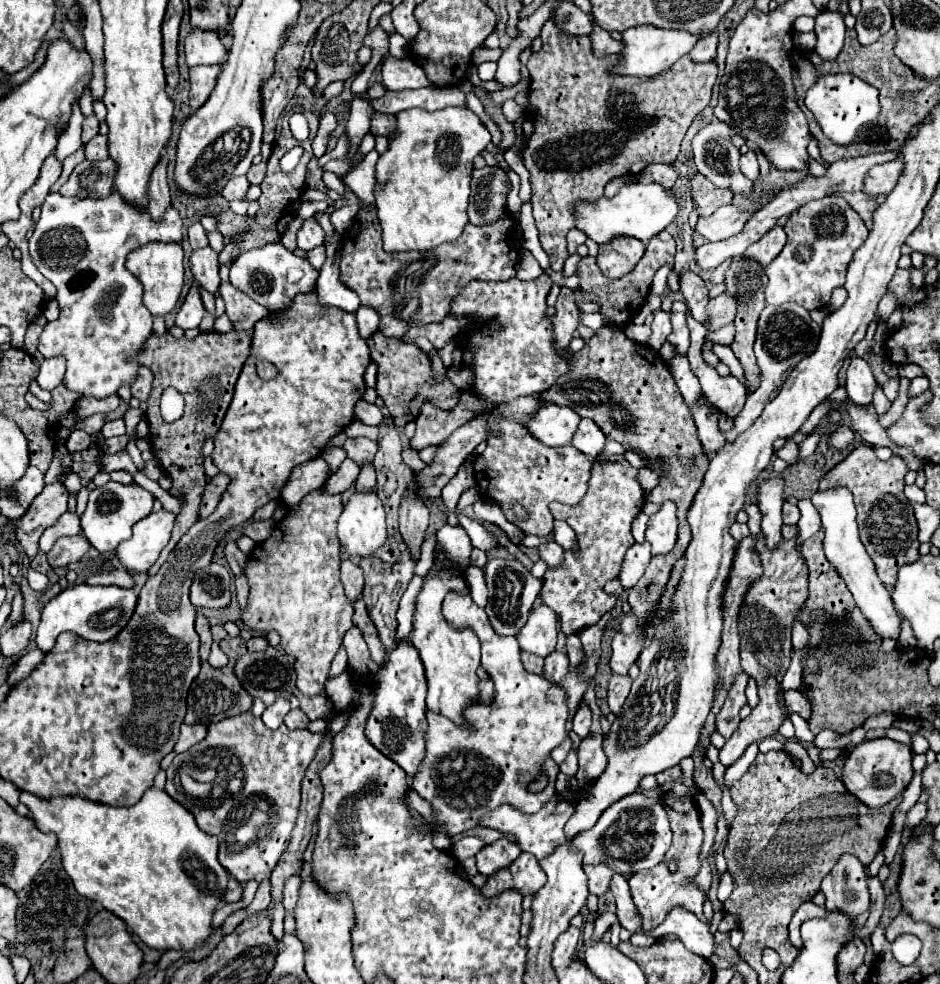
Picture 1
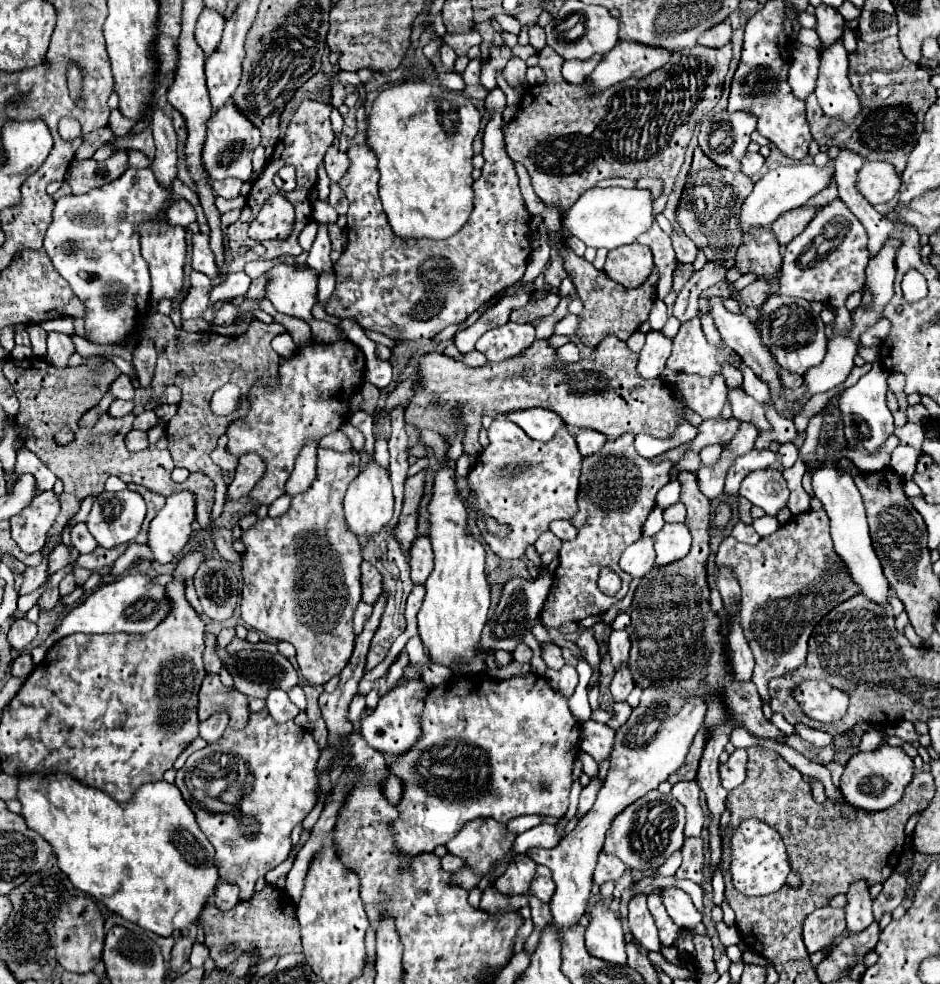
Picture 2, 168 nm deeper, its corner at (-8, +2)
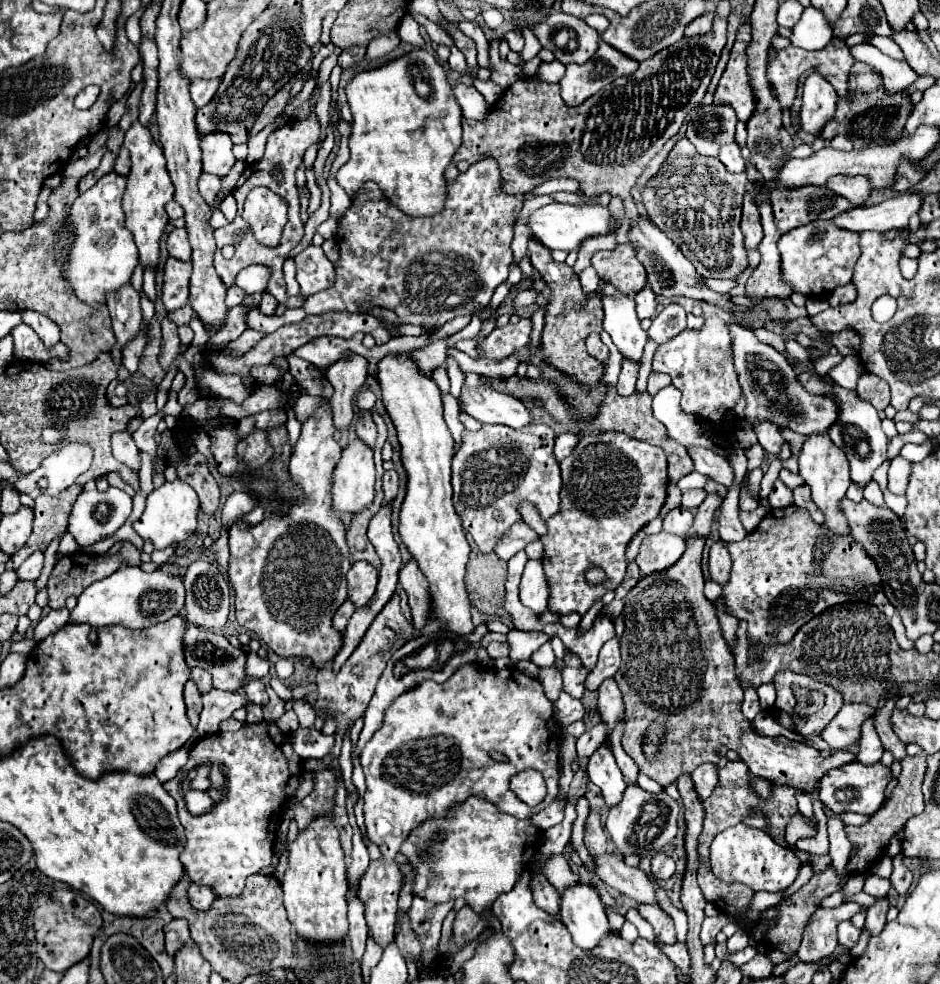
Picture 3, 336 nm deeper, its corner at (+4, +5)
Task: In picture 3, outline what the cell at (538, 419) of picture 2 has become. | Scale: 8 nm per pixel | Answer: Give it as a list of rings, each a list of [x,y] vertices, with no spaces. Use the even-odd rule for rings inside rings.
[[[467,375],[461,395],[459,407],[473,419],[481,423],[499,423],[513,429],[521,429],[529,425],[531,411],[513,395],[501,393],[487,385],[481,375]]]

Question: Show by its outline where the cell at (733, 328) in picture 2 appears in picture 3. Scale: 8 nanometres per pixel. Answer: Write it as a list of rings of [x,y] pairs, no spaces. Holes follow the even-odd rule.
[[[731,323],[729,329],[731,329],[729,335],[733,339],[735,369],[747,401],[747,407],[745,407],[747,423],[753,427],[761,421],[771,421],[777,427],[789,427],[799,435],[827,433],[829,427],[839,419],[839,407],[833,401],[833,397],[813,395],[805,391],[805,387],[797,379],[795,369],[785,361],[785,357],[777,353],[773,347],[761,343],[753,331],[737,323]]]

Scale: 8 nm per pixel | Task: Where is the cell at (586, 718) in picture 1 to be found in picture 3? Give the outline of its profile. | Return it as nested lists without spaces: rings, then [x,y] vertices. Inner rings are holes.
[[[605,743],[601,745],[601,751],[597,751],[597,755],[593,755],[593,759],[589,759],[587,773],[589,773],[591,783],[595,783],[601,789],[607,809],[621,803],[623,791],[627,785],[623,781],[623,775],[619,771],[617,763],[615,763],[613,753],[609,751],[609,747],[605,747]]]

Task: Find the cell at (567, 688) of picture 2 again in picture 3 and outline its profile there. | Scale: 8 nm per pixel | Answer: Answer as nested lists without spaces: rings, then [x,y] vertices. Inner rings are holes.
[[[565,691],[559,695],[557,703],[555,703],[555,713],[553,713],[553,719],[565,729],[567,725],[583,719],[585,715],[585,709],[581,705],[579,699],[573,699],[571,695],[567,695]]]

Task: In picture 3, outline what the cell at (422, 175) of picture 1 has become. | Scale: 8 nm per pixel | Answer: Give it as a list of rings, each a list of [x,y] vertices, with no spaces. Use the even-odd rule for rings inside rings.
[[[415,47],[377,69],[357,73],[345,93],[353,113],[351,159],[339,169],[337,183],[351,197],[361,183],[373,181],[393,205],[413,217],[441,211],[447,185],[443,173],[461,145],[463,115],[435,55]],[[417,83],[427,83],[429,93],[419,95]]]

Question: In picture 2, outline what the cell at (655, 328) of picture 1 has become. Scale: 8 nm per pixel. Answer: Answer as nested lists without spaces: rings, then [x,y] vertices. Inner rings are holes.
[[[651,330],[647,334],[647,342],[639,352],[639,364],[637,364],[637,370],[643,374],[643,378],[657,378],[663,372],[671,348],[673,348],[673,338],[665,336],[663,332]]]

